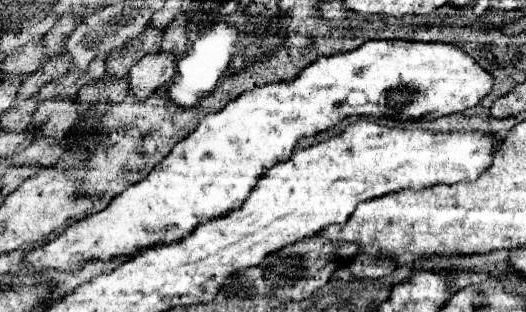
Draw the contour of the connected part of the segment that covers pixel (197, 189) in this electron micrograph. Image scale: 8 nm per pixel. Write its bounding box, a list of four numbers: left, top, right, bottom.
[20,40,494,276]

